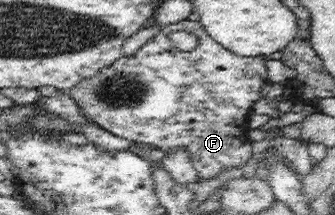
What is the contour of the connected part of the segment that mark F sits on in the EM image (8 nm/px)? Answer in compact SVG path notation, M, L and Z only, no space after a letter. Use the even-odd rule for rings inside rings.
M184 19L179 23L162 27L148 40L133 57L122 56L113 65L105 67L99 75L81 81L69 92L73 102L79 106L79 112L91 124L97 124L133 143L142 142L146 148L157 147L163 152L185 148L194 168L199 174L197 182L204 182L226 169L245 167L251 157L251 141L248 138L248 118L252 106L262 97L262 89L269 83L266 57L242 57L216 43L205 31L199 20ZM188 31L199 39L197 51L180 53L175 50L169 33Z

